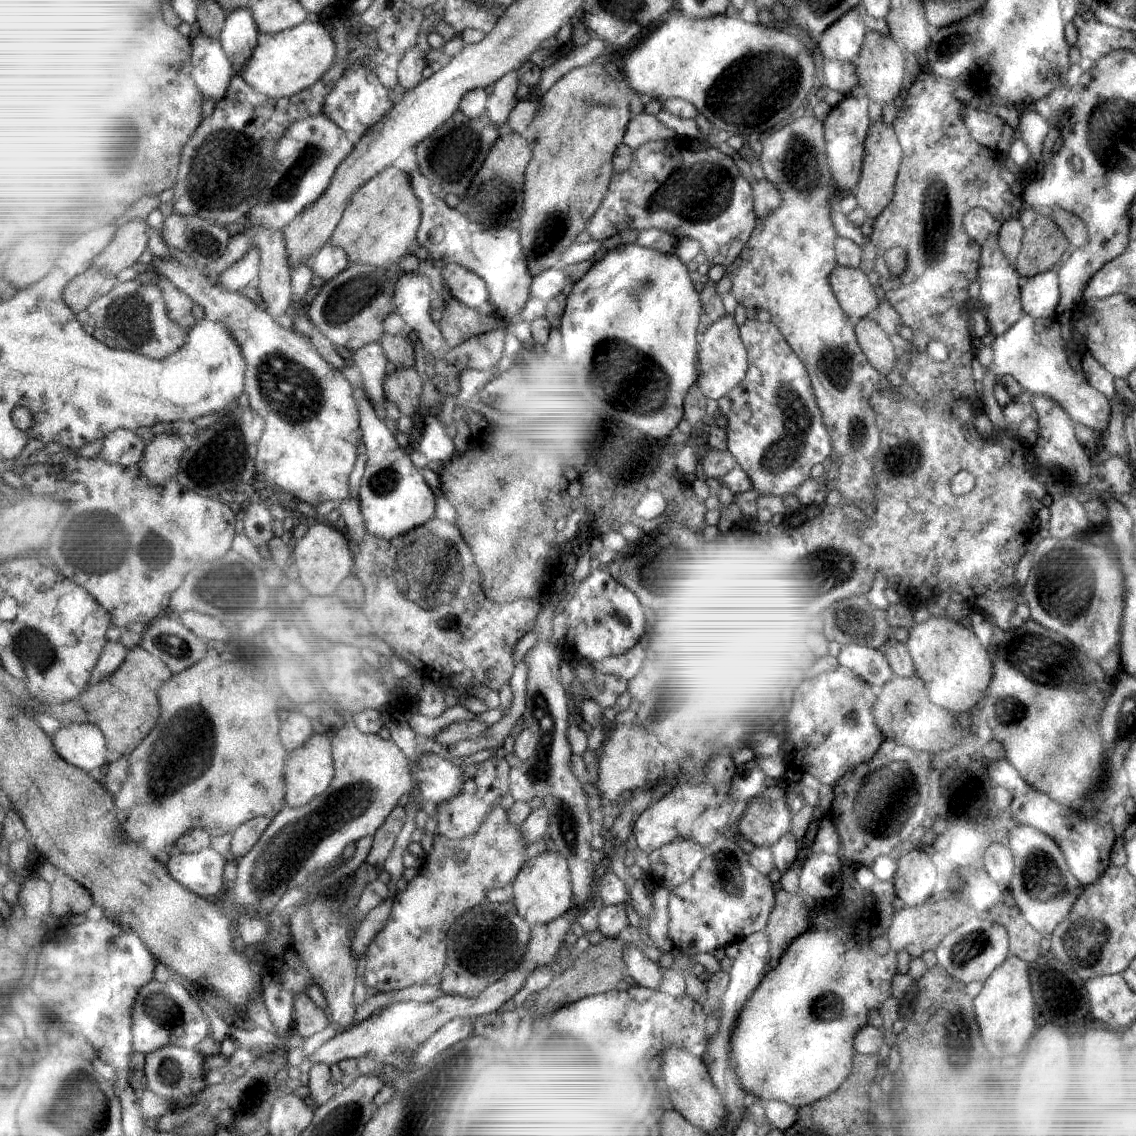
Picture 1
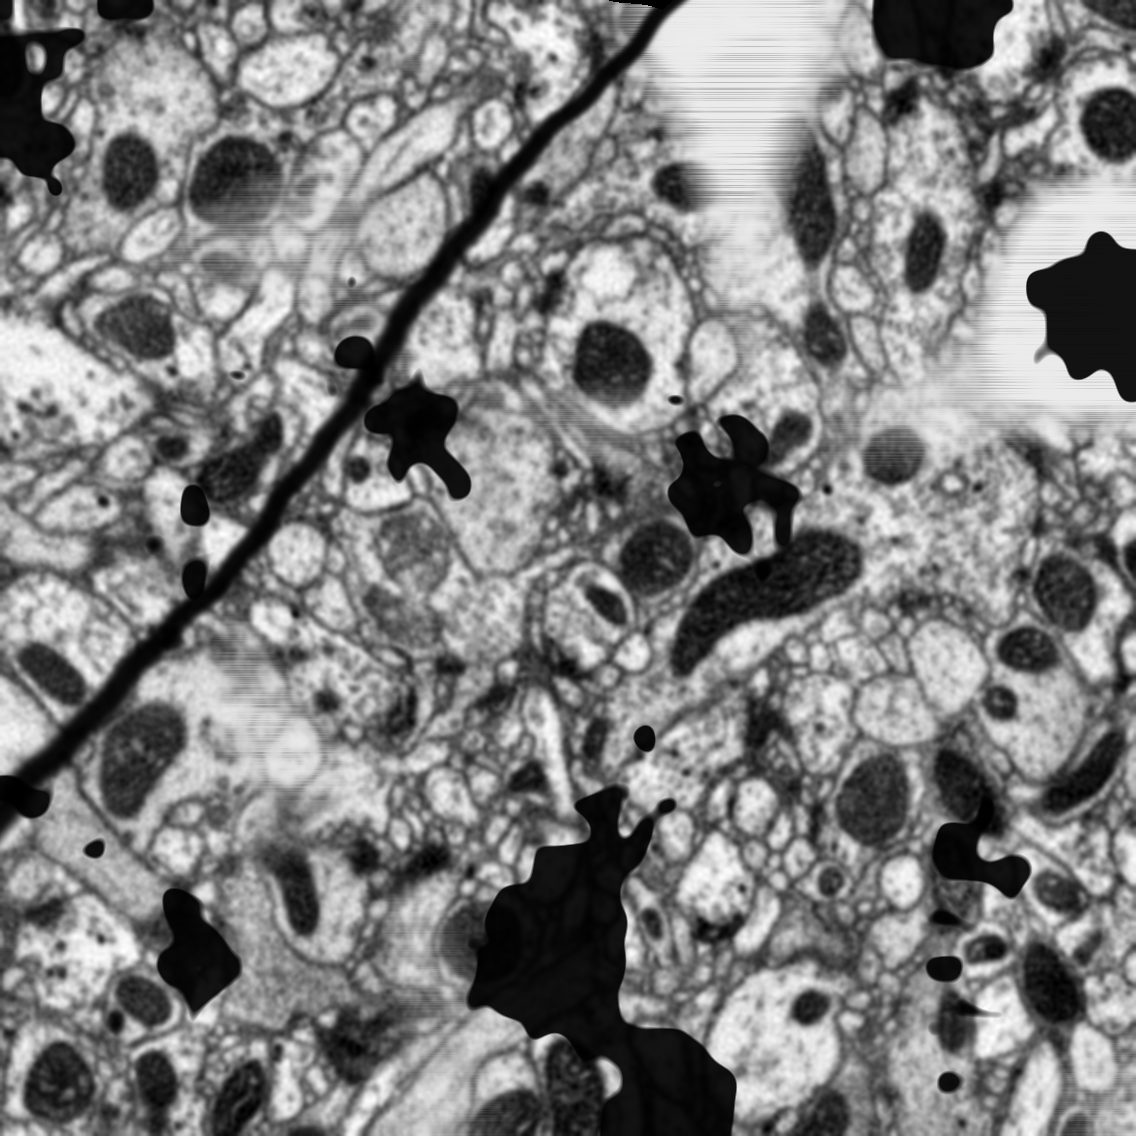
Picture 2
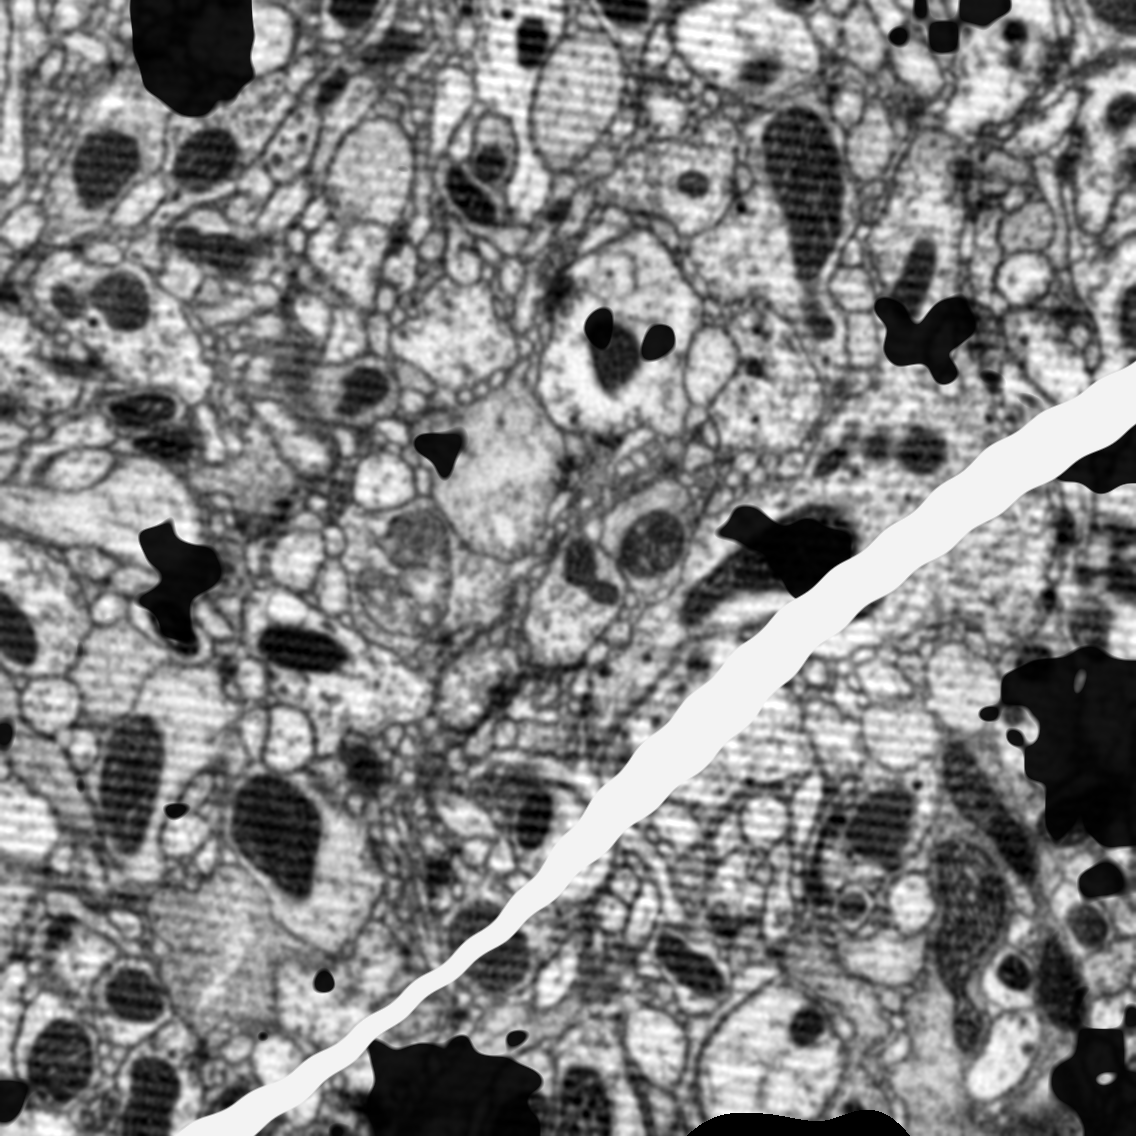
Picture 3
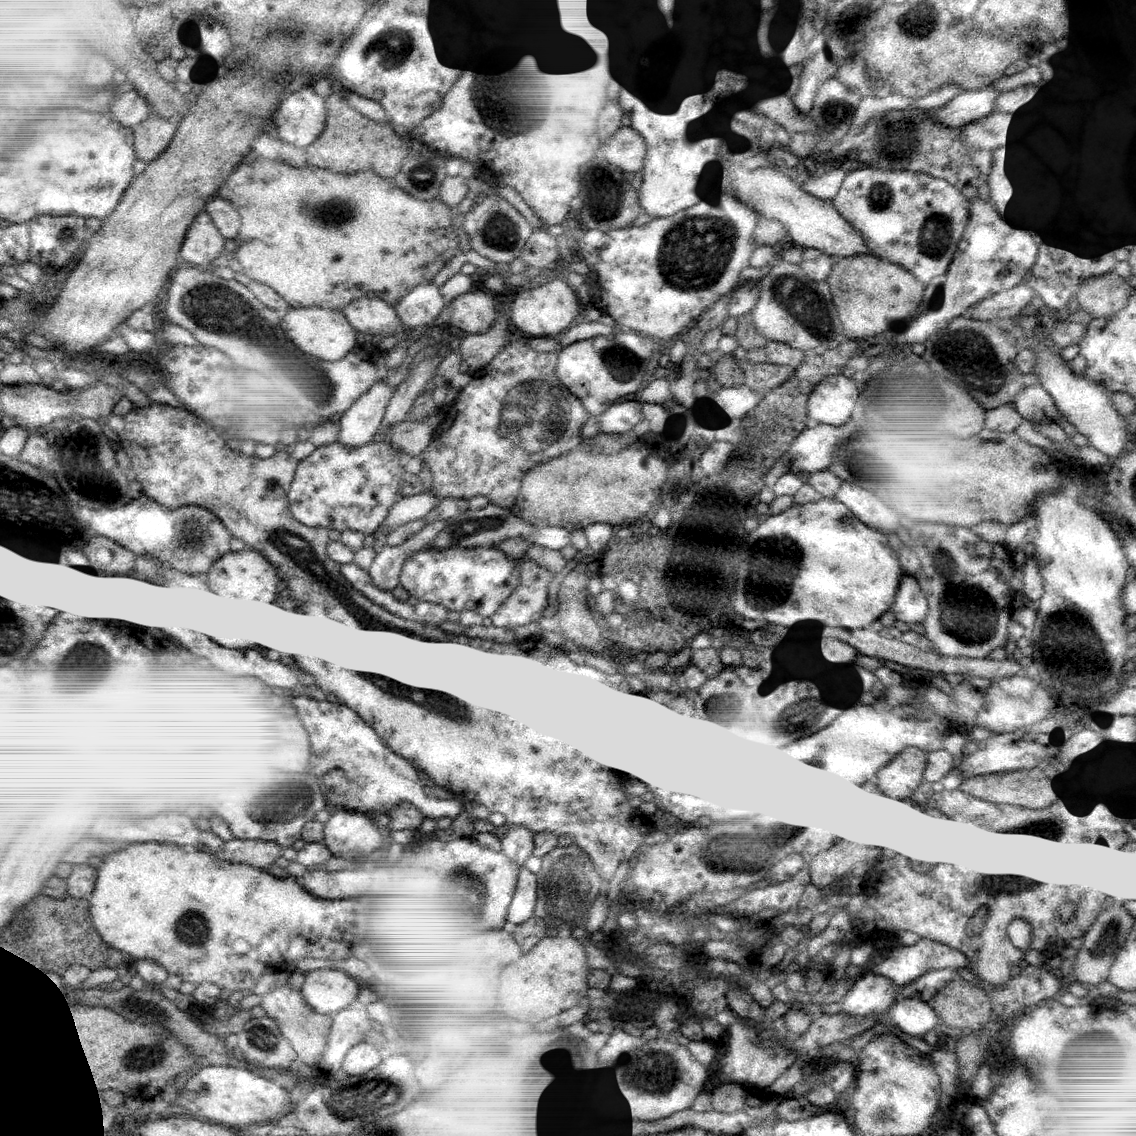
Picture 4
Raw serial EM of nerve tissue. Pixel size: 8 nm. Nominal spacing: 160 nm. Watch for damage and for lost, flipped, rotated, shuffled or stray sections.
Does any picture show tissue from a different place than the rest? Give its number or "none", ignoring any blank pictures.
none

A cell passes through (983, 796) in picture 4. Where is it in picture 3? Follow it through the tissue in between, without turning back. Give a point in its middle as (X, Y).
(870, 143)

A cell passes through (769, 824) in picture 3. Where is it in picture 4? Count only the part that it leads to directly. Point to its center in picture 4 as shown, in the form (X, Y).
(350, 834)

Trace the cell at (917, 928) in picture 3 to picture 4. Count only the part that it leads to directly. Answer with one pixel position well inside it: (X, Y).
(329, 989)

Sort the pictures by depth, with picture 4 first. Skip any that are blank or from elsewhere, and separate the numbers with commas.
4, 1, 2, 3

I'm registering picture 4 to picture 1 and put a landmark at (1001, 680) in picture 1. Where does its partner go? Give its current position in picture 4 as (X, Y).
(534, 1034)

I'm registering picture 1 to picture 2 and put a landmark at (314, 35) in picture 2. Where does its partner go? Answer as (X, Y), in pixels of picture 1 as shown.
(302, 26)

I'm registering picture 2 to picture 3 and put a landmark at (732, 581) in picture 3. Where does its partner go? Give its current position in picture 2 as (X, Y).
(740, 593)

